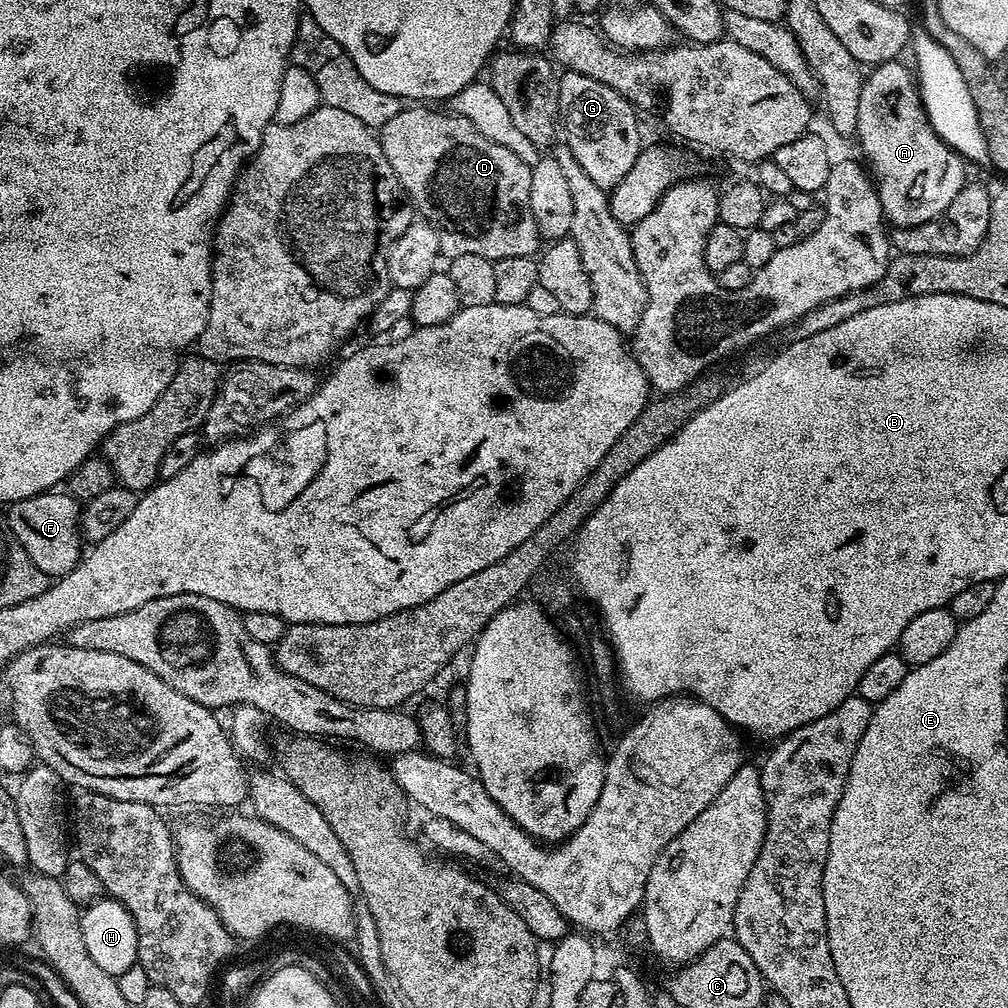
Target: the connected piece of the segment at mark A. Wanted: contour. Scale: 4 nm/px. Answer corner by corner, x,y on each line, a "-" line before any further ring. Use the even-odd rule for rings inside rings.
895,59
885,64
877,64
865,75
862,94
858,98
856,136
858,141
860,140
861,150
864,151
863,159
870,165
885,217
895,227
913,228
922,222
938,218
938,214
942,214
942,210
946,210
950,202
958,198
958,190
962,190
966,183
964,177
966,161
935,132
934,126
928,120
917,81
909,65
907,68
900,63
899,59

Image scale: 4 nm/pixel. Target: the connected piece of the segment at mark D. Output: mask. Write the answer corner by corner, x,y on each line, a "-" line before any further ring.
404,106
390,122
379,129
378,139
386,162
404,188
413,209
434,226
438,246
445,257
458,254
482,254
493,262
502,258
535,257
542,248
542,237
530,210
531,167
518,154
490,142
465,116
451,111
435,112
432,106

